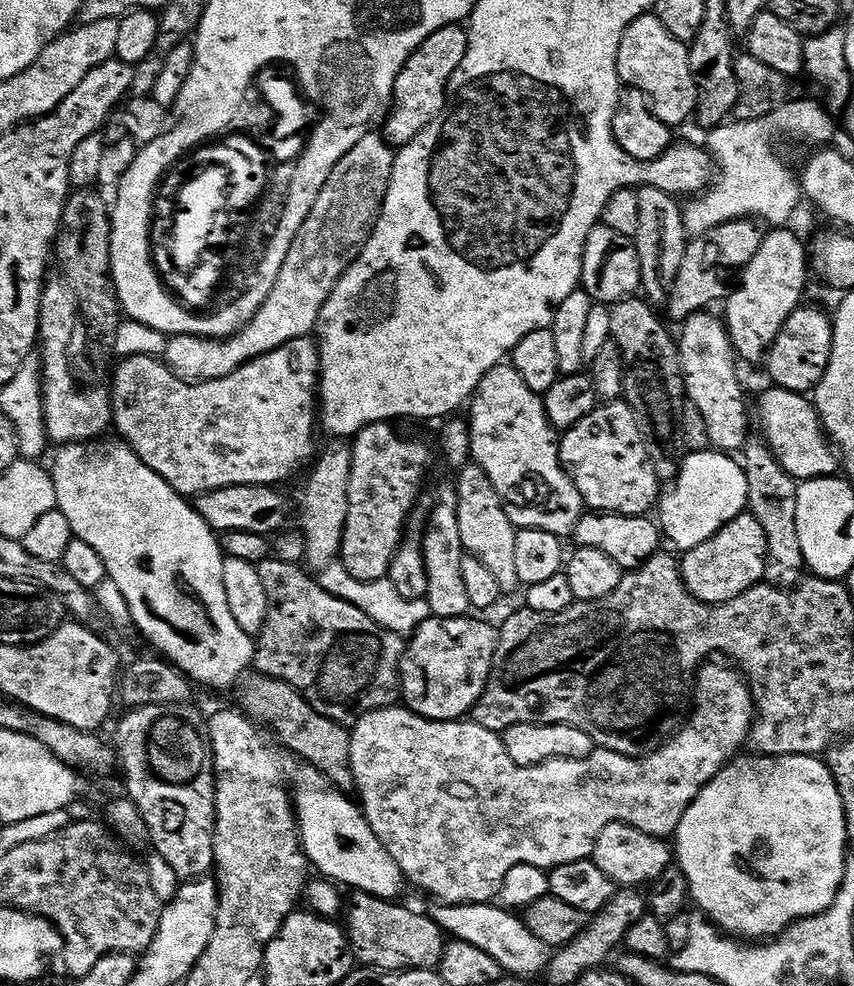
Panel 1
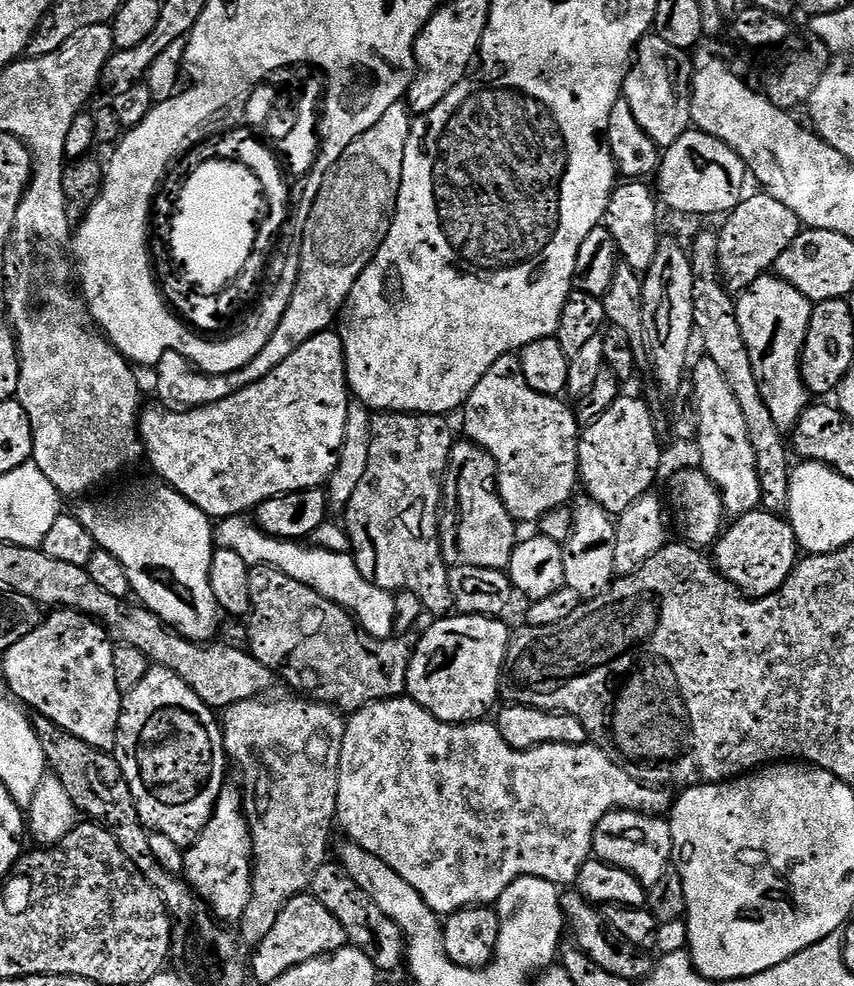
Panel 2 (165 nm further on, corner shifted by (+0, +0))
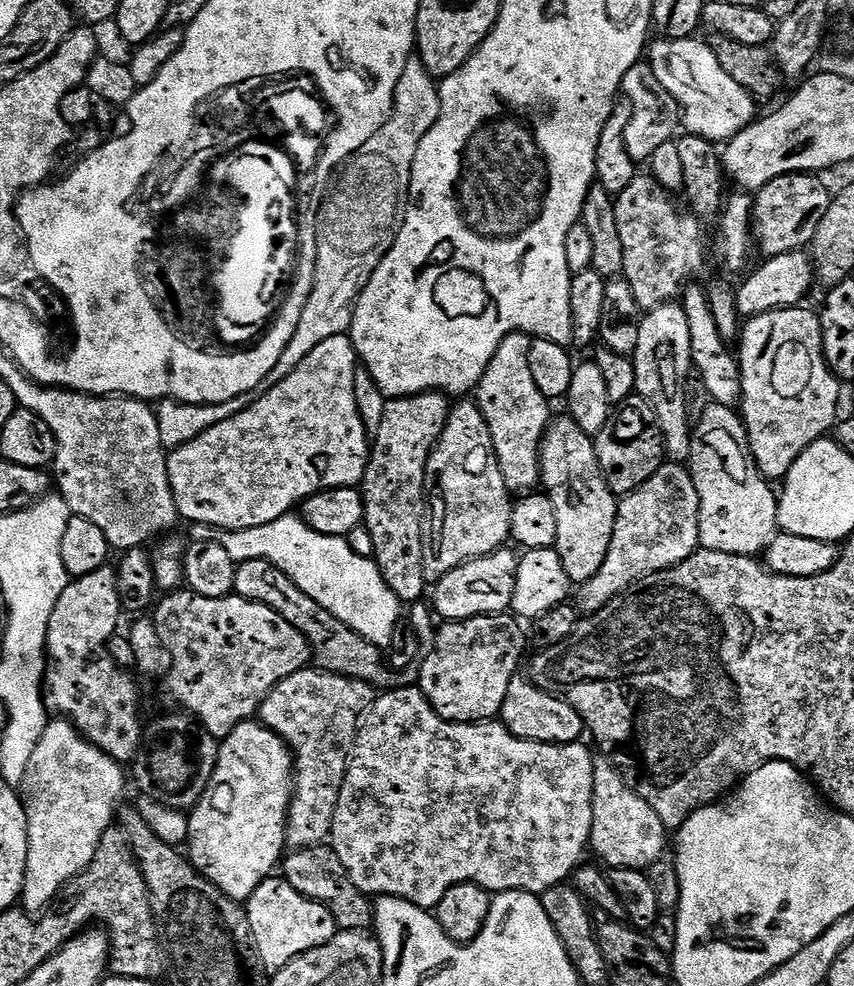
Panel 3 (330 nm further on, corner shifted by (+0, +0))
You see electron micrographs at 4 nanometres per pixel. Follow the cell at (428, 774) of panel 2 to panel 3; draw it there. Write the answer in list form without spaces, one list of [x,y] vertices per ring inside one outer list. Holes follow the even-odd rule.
[[[405,686],[385,691],[377,695],[368,711],[364,713],[356,733],[356,743],[348,758],[346,778],[338,798],[338,806],[332,823],[330,846],[338,854],[346,870],[348,880],[358,886],[369,898],[377,896],[401,896],[420,908],[435,909],[438,902],[456,884],[481,884],[493,894],[501,892],[541,893],[550,886],[565,883],[581,867],[584,851],[587,853],[592,839],[592,819],[594,810],[594,770],[597,757],[592,756],[593,749],[584,742],[575,744],[543,744],[533,740],[523,740],[500,722],[477,722],[475,724],[457,724],[443,720],[432,709],[432,704],[416,686]]]

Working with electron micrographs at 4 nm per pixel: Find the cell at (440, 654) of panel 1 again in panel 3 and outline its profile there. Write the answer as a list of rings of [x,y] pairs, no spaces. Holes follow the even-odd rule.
[[[512,614],[475,616],[445,623],[437,631],[434,650],[419,665],[418,687],[443,720],[475,724],[499,717],[506,690],[521,671],[526,632],[519,623]]]

